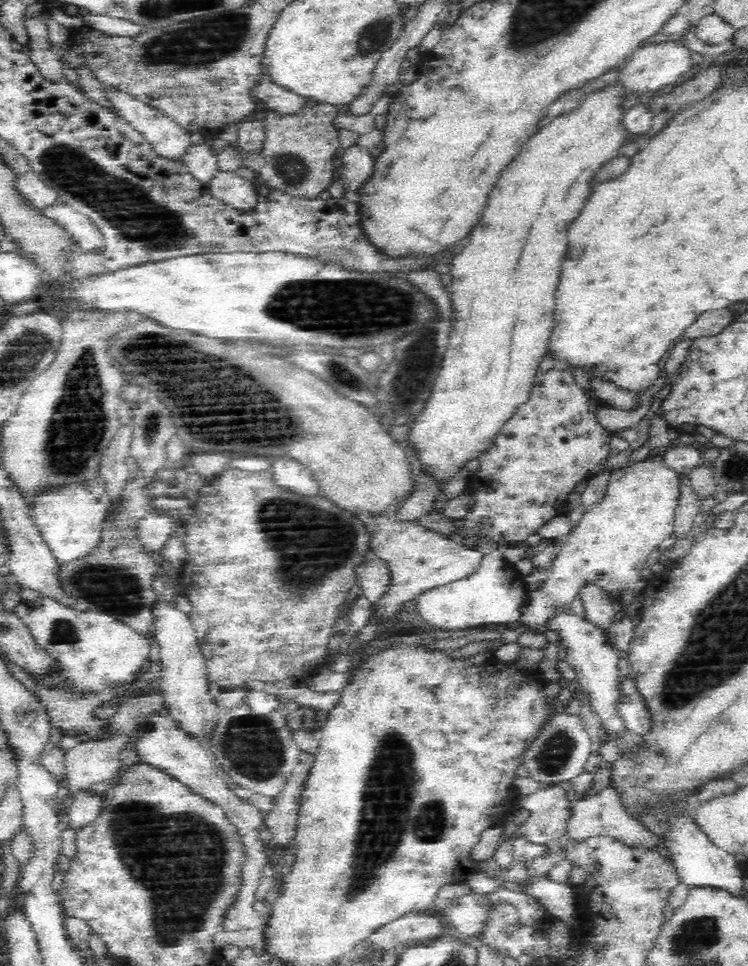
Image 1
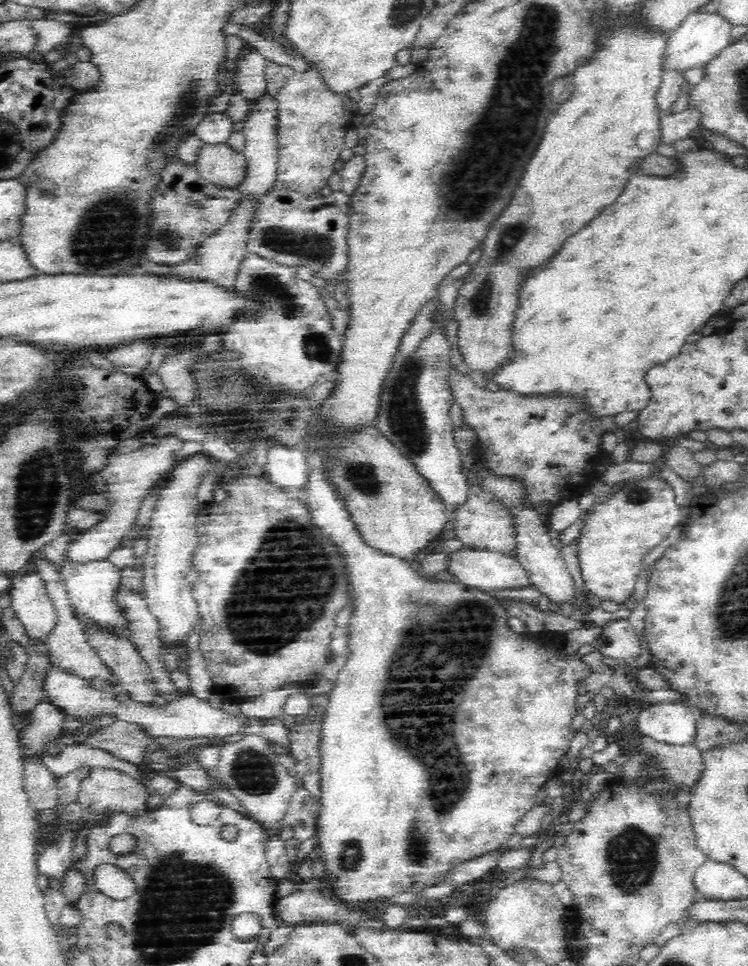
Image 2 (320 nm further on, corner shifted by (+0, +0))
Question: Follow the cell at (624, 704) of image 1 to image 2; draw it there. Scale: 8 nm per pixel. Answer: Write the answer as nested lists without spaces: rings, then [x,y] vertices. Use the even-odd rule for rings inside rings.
[[[667,702],[645,706],[635,720],[640,736],[671,745],[692,743],[699,715],[684,703]]]

